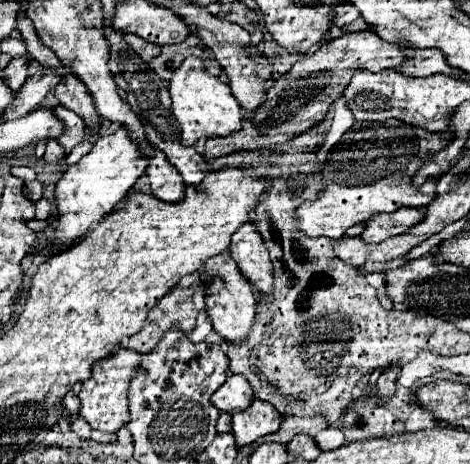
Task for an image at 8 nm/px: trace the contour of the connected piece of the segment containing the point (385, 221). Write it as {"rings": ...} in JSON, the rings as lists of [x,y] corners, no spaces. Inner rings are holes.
{"rings":[[[401,207],[391,215],[373,215],[365,223],[361,239],[367,243],[381,243],[387,237],[407,231],[419,219],[423,219],[423,209],[411,209],[411,207]]]}

